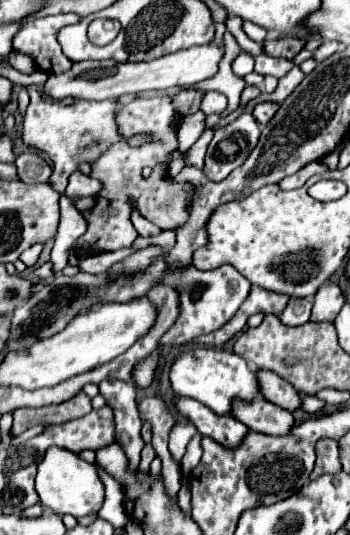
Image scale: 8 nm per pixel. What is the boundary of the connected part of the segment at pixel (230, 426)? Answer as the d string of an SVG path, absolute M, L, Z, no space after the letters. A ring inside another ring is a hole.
M181 397L177 401L177 411L179 415L187 417L187 421L191 421L201 435L209 435L225 447L237 447L249 431L233 415L215 415L215 411L209 407L187 397Z

